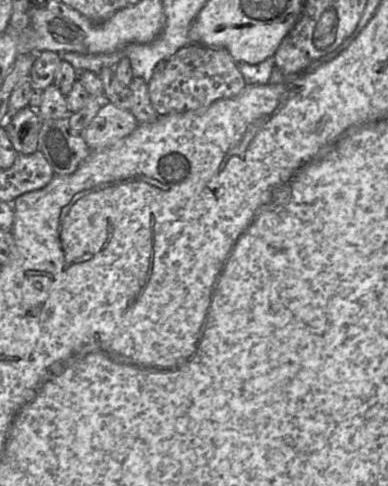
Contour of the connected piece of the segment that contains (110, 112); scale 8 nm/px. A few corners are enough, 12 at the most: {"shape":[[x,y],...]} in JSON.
{"shape":[[106,101],[81,137],[103,150],[138,124],[130,111]]}

